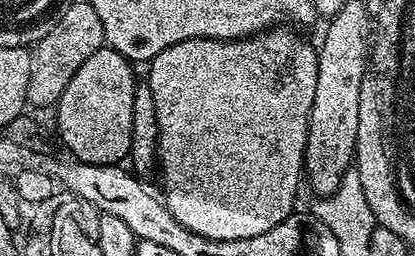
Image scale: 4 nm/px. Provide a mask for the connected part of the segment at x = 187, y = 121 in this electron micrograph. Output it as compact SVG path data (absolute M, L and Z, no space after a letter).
M277 26L266 32L257 32L254 36L245 36L243 40L187 40L162 50L162 54L155 56L147 65L146 83L150 86L150 94L154 94L154 110L158 114L158 176L160 172L164 179L162 199L170 214L174 214L174 218L178 218L186 230L194 230L194 234L202 234L202 238L215 240L254 238L254 234L266 234L266 230L274 230L274 226L291 216L297 207L296 191L300 184L302 188L302 177L305 175L308 115L314 106L314 89L318 86L318 52L296 32L299 31L288 26Z

